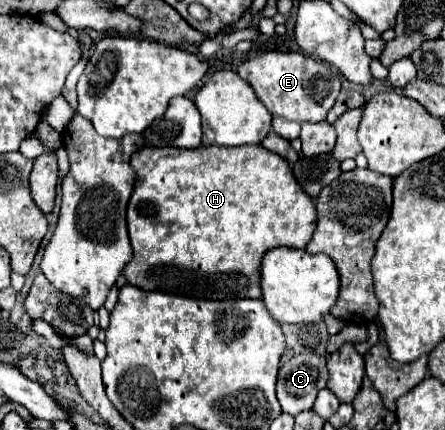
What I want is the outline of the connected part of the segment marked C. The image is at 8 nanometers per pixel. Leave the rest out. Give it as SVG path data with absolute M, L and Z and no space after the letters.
M298 354L290 358L278 372L278 402L282 412L286 414L300 414L310 410L316 394L326 388L328 370L326 358L316 354Z

